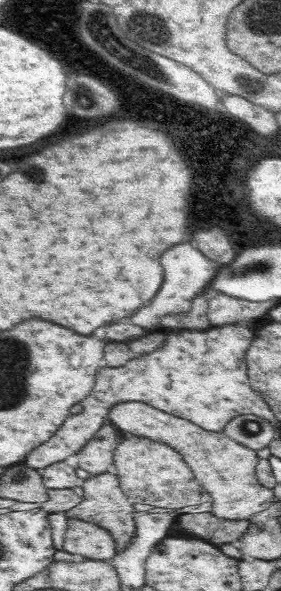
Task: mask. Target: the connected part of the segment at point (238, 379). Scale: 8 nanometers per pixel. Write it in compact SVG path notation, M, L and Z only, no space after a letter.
M227 324L201 332L169 332L163 346L151 354L135 355L125 366L113 368L113 372L109 372L109 366L101 366L95 376L93 392L81 402L83 412L66 418L59 430L56 430L47 442L31 450L23 462L38 471L53 463L64 461L71 454L79 453L107 422L108 412L121 403L131 401L148 404L167 414L177 414L179 418L189 420L205 430L224 432L225 425L233 420L233 408L243 408L243 402L262 402L261 398L257 398L257 394L253 394L253 388L249 386L249 378L245 374L245 350L249 350L253 334L255 332L251 328L243 328L237 324Z

